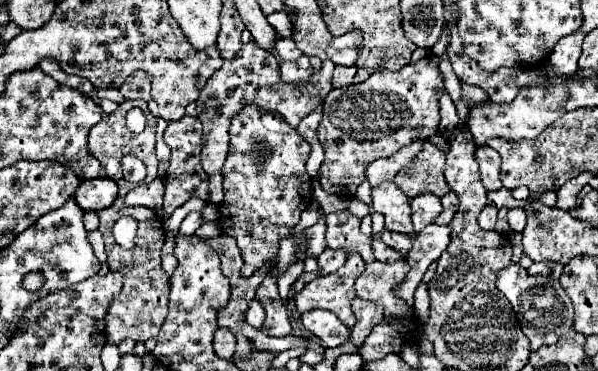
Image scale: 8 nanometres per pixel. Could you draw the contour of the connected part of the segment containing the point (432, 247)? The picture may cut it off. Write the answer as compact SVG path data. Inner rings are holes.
M429 224L419 232L413 240L413 248L407 252L407 262L411 266L407 280L395 288L395 294L403 300L413 300L413 292L423 280L425 270L433 260L439 260L439 256L447 250L447 244L451 240L451 226L439 226Z

